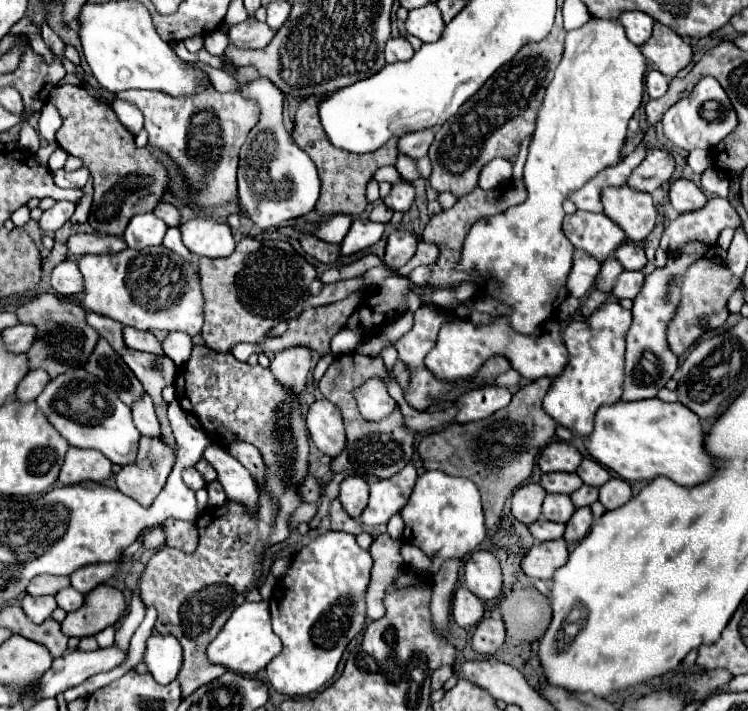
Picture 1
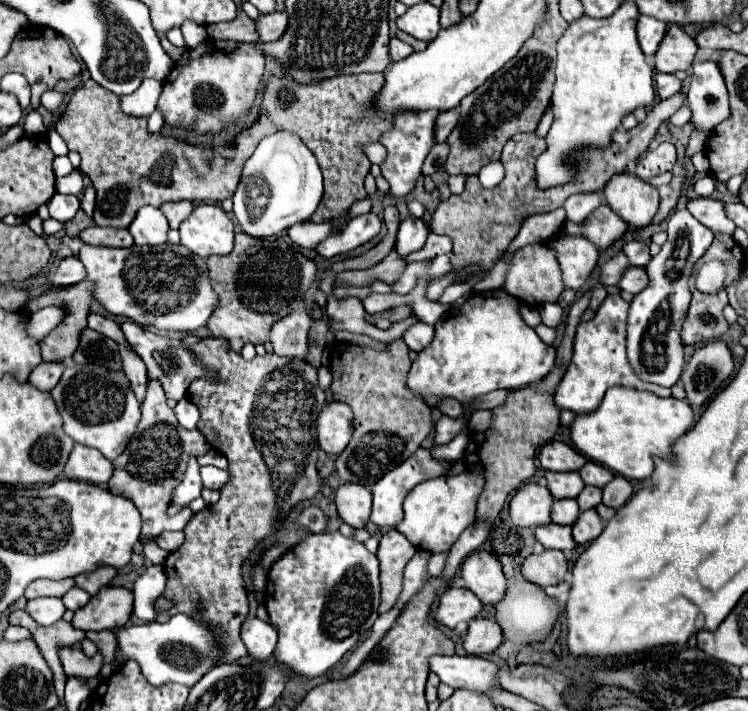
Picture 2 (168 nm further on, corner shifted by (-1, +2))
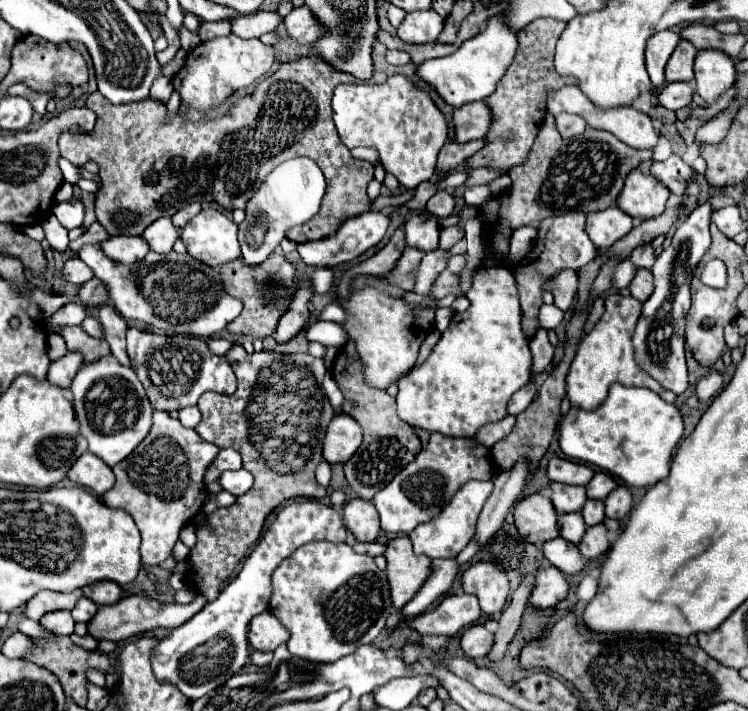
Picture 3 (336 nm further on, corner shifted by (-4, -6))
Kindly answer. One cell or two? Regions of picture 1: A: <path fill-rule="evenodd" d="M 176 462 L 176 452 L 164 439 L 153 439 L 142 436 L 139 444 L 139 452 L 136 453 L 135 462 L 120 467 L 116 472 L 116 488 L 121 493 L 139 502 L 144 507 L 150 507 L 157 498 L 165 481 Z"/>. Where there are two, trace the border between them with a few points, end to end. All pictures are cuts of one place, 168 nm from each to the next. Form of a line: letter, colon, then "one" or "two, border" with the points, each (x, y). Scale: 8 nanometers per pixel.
A: one

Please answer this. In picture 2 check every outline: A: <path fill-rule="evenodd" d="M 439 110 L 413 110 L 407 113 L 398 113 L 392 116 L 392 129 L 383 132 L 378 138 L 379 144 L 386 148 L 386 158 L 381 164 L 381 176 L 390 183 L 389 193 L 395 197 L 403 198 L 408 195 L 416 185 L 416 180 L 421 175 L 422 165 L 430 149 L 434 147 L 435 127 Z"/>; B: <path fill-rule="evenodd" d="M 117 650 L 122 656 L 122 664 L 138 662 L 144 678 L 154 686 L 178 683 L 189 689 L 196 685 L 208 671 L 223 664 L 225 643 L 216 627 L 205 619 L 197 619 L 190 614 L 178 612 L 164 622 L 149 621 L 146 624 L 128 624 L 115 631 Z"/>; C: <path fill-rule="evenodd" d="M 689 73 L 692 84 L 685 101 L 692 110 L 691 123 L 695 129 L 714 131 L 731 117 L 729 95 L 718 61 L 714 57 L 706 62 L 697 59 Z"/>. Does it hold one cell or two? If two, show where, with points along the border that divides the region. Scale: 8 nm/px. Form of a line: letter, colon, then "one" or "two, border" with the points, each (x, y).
A: one
B: one
C: one

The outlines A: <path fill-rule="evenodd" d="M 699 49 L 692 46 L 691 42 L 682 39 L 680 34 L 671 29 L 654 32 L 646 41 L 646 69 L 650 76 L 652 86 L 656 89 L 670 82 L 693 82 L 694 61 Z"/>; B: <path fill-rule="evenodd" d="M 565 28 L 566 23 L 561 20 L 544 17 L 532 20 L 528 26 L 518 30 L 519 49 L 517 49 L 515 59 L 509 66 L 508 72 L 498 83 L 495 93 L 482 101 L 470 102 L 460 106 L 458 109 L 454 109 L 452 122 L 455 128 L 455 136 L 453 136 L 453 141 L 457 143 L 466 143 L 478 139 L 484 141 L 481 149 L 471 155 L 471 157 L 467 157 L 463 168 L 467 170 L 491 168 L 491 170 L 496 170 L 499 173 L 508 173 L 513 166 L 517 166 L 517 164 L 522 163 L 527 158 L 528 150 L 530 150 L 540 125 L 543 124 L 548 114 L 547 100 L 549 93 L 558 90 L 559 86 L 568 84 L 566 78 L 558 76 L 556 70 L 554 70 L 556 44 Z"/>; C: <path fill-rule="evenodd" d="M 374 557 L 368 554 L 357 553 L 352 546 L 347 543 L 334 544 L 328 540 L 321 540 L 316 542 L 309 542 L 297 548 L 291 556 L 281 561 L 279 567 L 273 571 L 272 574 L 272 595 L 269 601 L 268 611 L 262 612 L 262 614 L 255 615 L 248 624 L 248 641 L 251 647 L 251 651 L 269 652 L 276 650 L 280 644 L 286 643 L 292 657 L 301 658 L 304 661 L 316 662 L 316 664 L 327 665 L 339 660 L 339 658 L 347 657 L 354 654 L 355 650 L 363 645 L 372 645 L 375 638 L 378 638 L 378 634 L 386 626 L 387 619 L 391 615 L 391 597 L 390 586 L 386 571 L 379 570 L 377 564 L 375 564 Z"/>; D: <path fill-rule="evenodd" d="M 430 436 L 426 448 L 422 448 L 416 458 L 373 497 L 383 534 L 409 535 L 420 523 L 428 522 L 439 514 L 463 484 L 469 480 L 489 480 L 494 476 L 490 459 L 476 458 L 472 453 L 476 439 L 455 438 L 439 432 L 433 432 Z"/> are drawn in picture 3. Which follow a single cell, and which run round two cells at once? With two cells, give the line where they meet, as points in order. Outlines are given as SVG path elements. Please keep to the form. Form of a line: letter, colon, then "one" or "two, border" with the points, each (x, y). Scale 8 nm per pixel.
A: two, border (681, 38), (664, 65), (663, 72), (666, 82)
B: two, border (481, 101), (488, 108), (491, 119), (490, 127), (482, 139)
C: two, border (268, 611), (286, 629), (288, 633), (286, 642)
D: one

